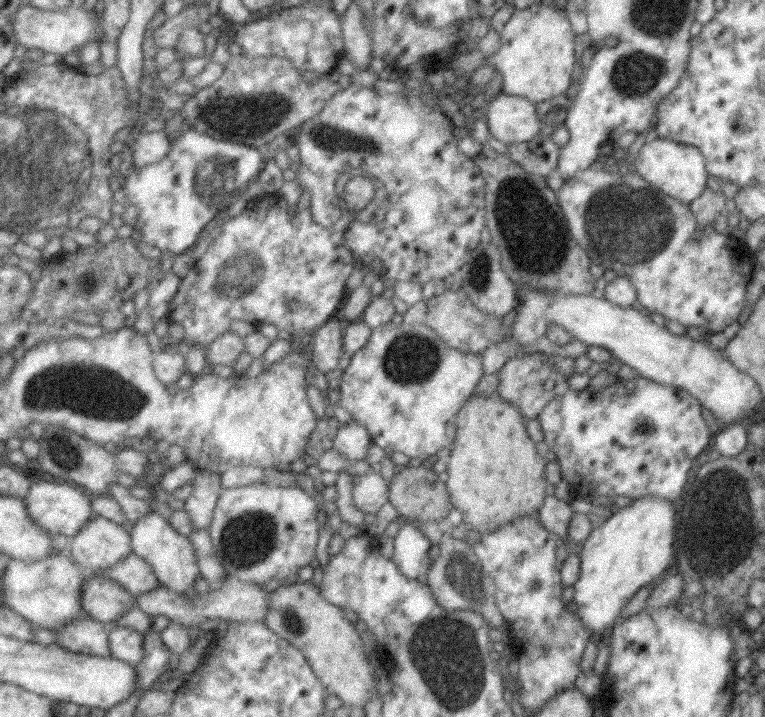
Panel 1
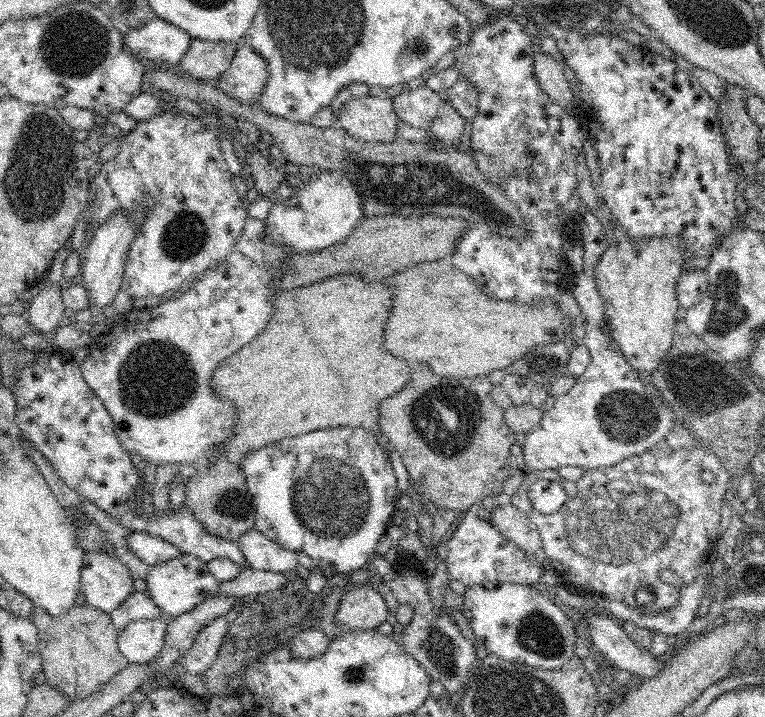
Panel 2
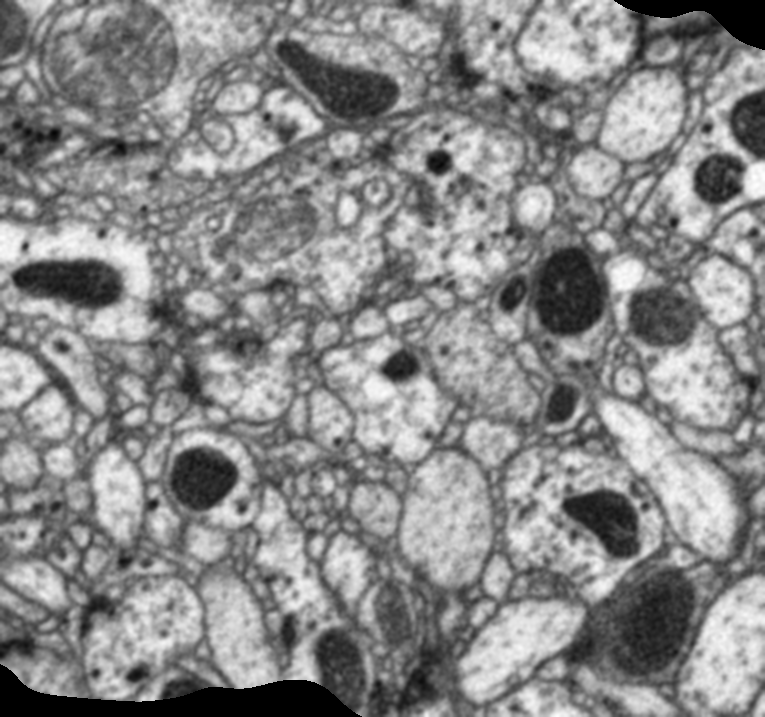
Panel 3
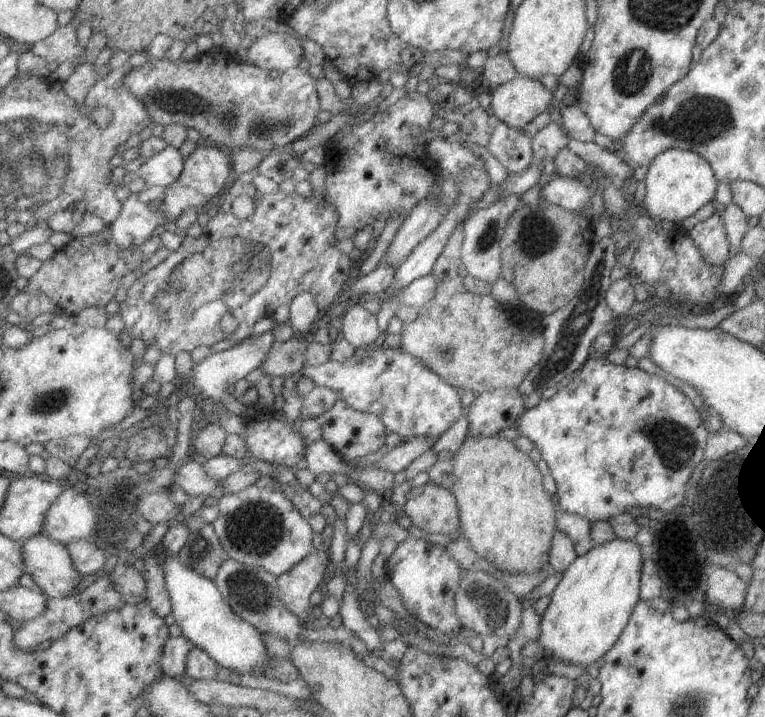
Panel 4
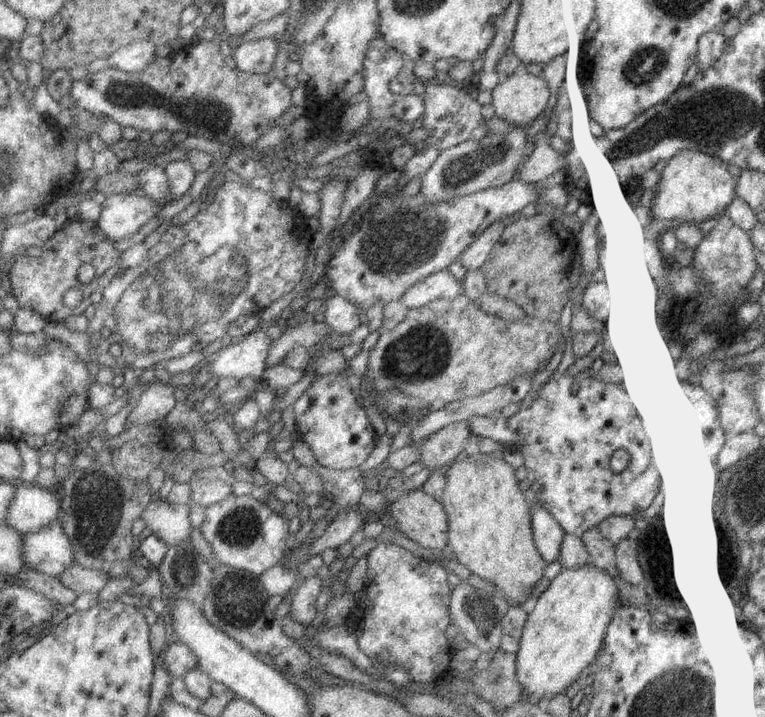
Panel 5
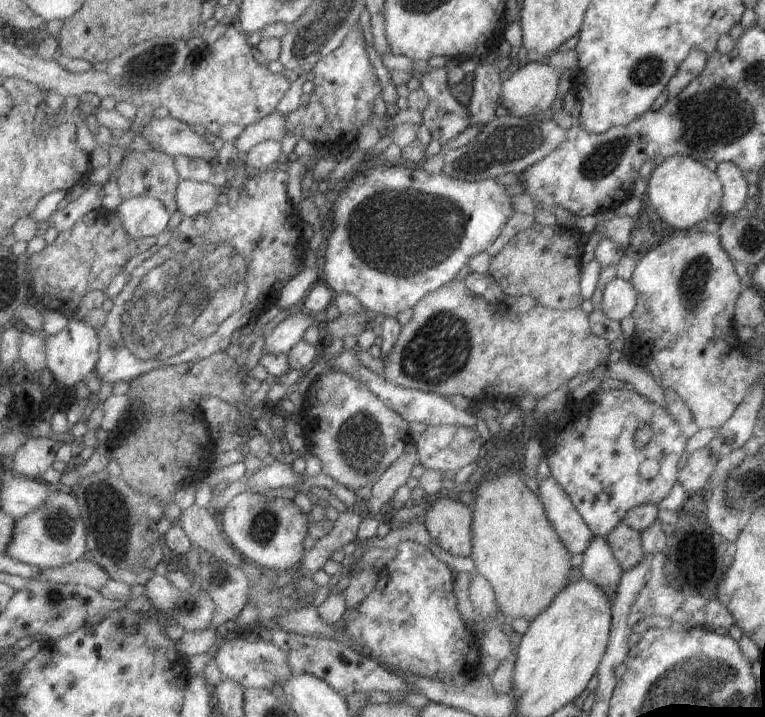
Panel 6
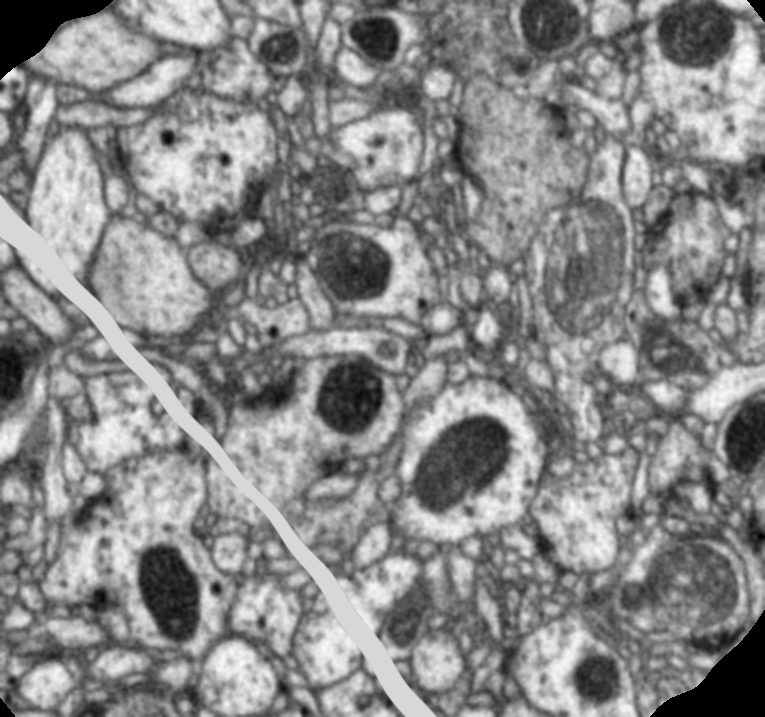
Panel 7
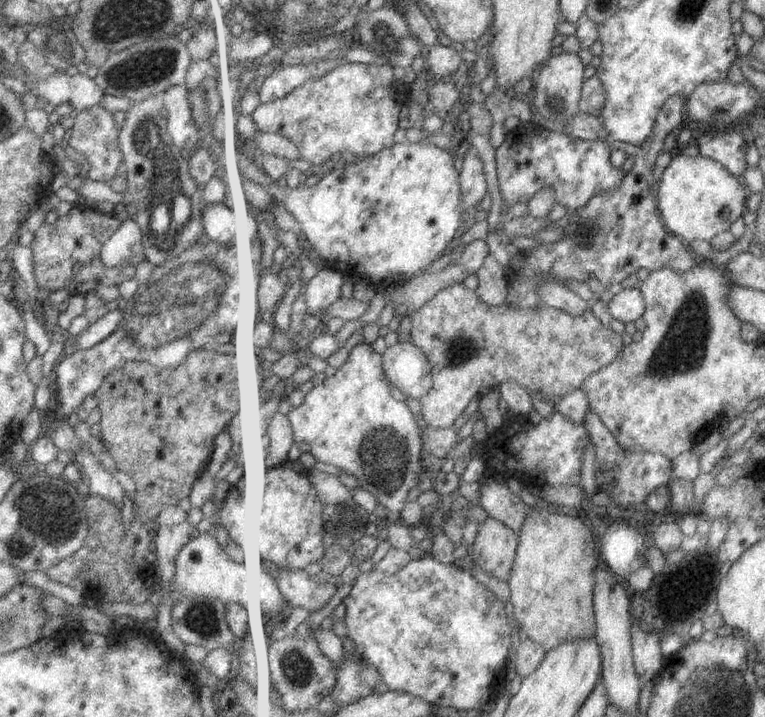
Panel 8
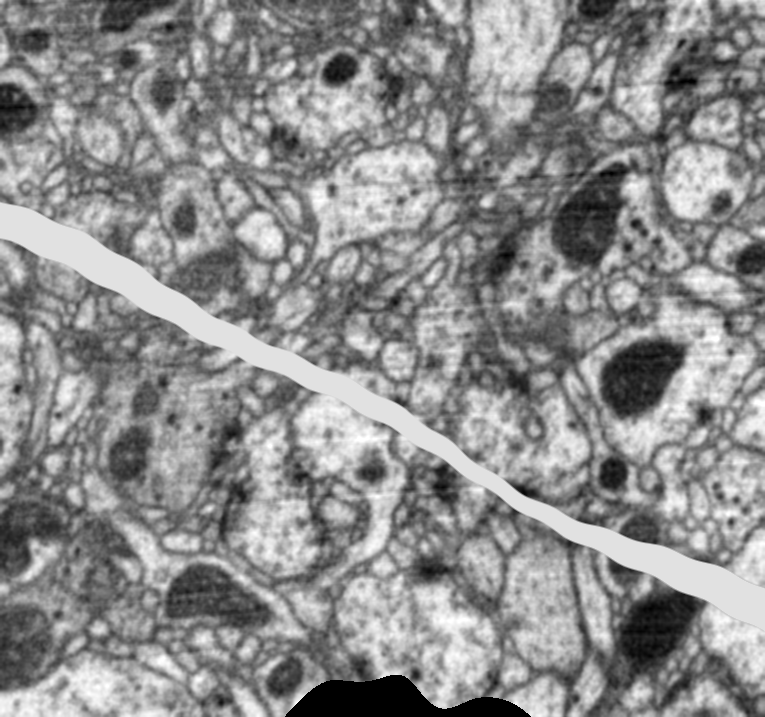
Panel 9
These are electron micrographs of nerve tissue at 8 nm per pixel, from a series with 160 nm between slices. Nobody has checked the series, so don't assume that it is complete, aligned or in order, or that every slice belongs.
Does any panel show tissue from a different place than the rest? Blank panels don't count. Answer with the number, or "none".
2

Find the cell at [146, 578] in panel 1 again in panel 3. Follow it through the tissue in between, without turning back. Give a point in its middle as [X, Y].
[61, 462]

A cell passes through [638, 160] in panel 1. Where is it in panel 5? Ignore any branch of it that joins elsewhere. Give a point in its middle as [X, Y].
[695, 187]

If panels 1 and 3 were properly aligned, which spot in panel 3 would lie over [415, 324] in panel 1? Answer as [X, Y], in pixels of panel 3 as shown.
[425, 337]

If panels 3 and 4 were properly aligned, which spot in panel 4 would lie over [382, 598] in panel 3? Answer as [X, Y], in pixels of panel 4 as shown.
[465, 583]

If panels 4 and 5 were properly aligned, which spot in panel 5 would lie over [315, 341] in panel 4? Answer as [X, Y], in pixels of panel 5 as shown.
[300, 344]

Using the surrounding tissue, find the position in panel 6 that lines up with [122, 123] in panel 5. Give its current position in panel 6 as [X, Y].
[143, 119]

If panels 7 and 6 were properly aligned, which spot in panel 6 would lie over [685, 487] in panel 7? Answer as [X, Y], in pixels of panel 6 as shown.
[232, 70]

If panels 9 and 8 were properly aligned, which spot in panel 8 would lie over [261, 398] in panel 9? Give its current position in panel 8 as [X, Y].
[275, 386]

